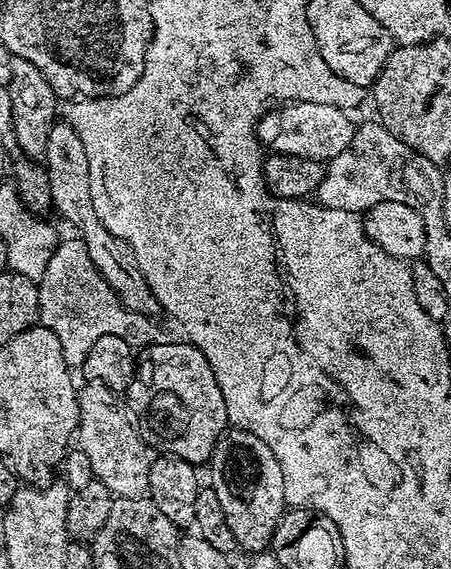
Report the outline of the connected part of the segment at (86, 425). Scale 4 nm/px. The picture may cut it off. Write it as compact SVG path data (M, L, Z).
M86 385L77 396L77 407L79 416L77 417L76 441L79 449L87 454L93 469L93 477L101 482L117 498L139 498L149 489L149 463L150 459L145 458L146 447L141 441L140 434L135 432L134 423L130 415L124 409L117 407L118 395L105 386Z

